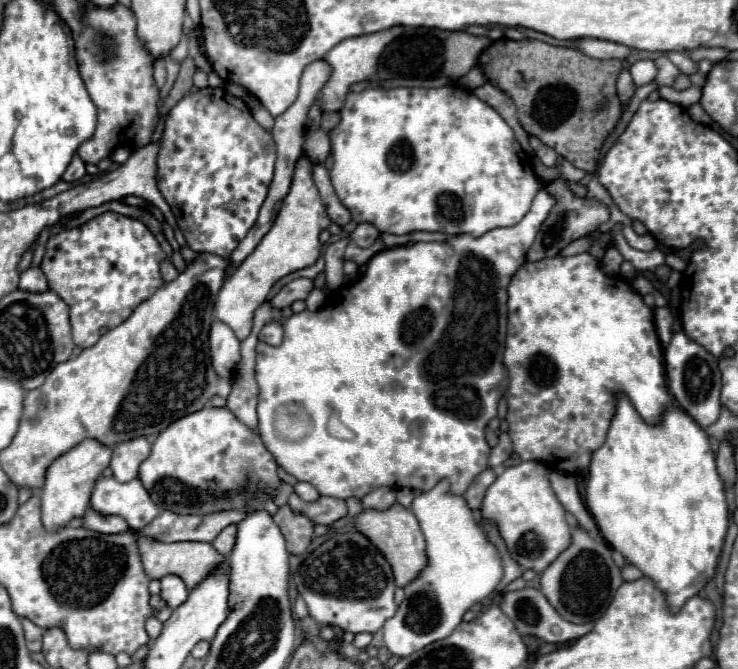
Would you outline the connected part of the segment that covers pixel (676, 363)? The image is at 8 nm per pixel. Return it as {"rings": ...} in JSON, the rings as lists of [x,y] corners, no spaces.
{"rings":[[[681,330],[673,334],[671,344],[665,348],[665,370],[667,370],[669,388],[677,404],[689,416],[693,416],[699,422],[699,426],[707,428],[709,424],[713,424],[719,418],[719,410],[721,410],[721,404],[719,404],[721,376],[717,368],[717,358]]]}

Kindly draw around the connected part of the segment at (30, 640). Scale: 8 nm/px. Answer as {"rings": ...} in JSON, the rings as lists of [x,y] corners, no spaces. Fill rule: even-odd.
{"rings":[[[23,620],[23,630],[25,630],[25,640],[27,640],[27,648],[31,652],[41,652],[41,638],[43,638],[43,630],[39,626],[35,626],[31,620]]]}

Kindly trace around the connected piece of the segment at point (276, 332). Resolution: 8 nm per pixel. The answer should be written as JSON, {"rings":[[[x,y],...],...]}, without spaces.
{"rings":[[[271,322],[271,324],[267,324],[267,326],[261,330],[259,338],[261,338],[263,342],[267,342],[267,344],[273,344],[273,346],[281,344],[281,338],[283,338],[281,322]]]}

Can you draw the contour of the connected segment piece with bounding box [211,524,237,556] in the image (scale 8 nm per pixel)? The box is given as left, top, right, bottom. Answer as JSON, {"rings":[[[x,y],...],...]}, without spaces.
{"rings":[[[231,524],[231,526],[227,526],[211,544],[213,544],[213,548],[215,548],[219,554],[229,556],[231,550],[233,550],[233,544],[235,544],[235,536],[237,536],[237,526]]]}

